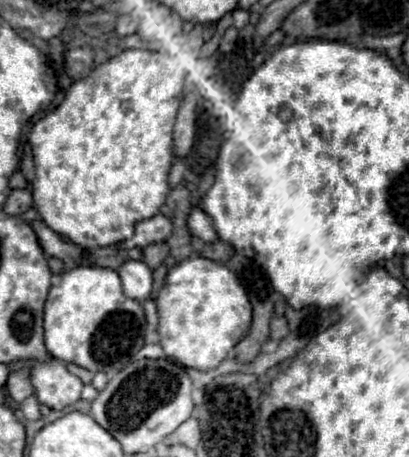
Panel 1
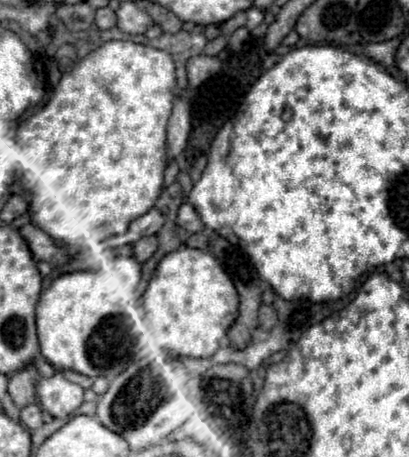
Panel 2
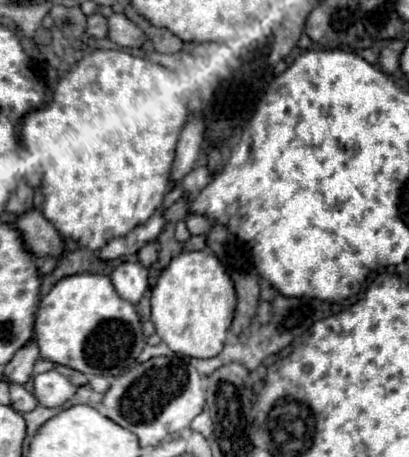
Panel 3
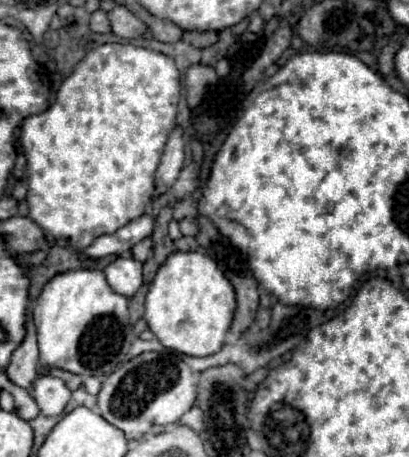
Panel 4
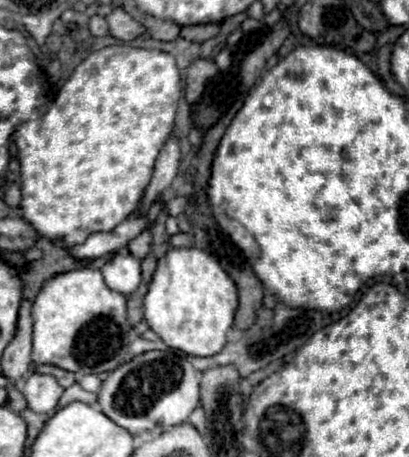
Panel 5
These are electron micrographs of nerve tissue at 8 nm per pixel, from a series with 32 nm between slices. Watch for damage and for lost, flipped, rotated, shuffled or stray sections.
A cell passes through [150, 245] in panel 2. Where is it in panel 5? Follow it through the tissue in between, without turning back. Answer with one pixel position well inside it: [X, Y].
[139, 248]

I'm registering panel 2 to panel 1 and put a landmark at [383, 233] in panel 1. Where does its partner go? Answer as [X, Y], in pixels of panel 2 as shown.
[384, 236]

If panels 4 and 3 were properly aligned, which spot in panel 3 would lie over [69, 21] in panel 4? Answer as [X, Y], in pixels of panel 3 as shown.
[61, 20]

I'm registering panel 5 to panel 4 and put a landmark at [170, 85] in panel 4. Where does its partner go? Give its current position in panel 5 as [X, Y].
[171, 81]

